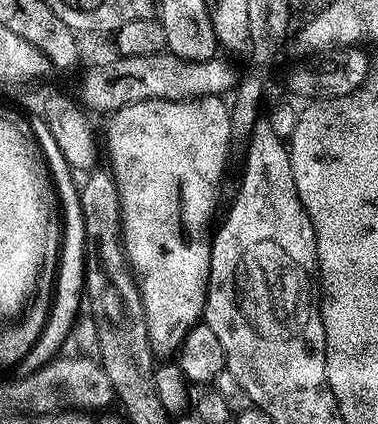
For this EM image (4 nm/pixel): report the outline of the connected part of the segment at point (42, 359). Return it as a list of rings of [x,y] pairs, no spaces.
[[[42,116],[33,117],[31,123],[31,137],[34,139],[42,158],[42,153],[44,153],[44,158],[48,161],[52,182],[56,185],[57,196],[60,197],[61,208],[59,207],[59,209],[62,211],[63,234],[60,242],[60,262],[57,264],[55,297],[52,299],[48,319],[41,334],[30,350],[18,361],[18,367],[20,367],[18,374],[22,378],[37,374],[43,366],[48,365],[63,351],[60,349],[67,344],[68,337],[71,336],[72,329],[76,326],[76,317],[80,314],[80,301],[84,298],[84,238],[86,239],[86,231],[84,228],[84,209],[80,203],[80,190],[78,185],[76,186],[75,180],[72,179],[74,177],[72,167],[66,164],[66,156],[62,156],[62,148],[58,148],[58,140],[54,140],[54,135],[50,133],[50,124],[46,124],[46,120]]]

